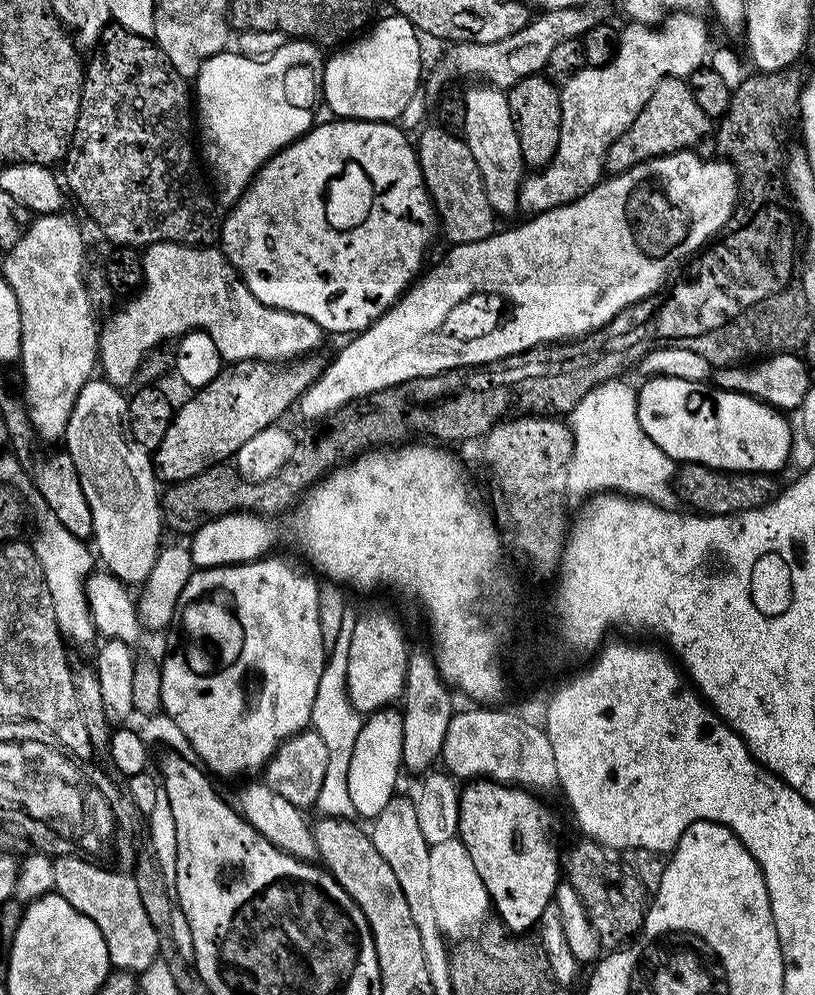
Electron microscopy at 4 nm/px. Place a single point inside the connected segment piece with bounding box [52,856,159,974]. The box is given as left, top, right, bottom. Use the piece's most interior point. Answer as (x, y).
(110, 898)

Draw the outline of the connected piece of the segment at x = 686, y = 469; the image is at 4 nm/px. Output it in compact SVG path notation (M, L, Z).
M705 464L679 465L674 477L674 487L681 501L689 504L689 509L705 516L725 516L735 512L745 512L769 504L778 495L775 475L767 472L723 472Z

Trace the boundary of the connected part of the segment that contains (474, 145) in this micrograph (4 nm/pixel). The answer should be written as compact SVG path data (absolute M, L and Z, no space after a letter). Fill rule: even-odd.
M483 87L472 88L463 93L466 122L462 137L474 154L495 215L500 218L517 215L520 207L520 184L526 175L522 146L518 146L518 134L514 134L514 118L510 118L507 95L496 87Z

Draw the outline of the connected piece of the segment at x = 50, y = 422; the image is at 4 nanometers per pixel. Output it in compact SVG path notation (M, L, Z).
M40 214L29 223L27 230L24 232L22 239L12 248L7 249L4 260L4 272L2 278L10 286L10 290L14 290L14 298L18 298L18 306L20 307L20 317L22 318L22 342L20 343L20 359L18 361L18 371L24 382L24 390L22 399L24 405L28 408L28 420L32 424L33 433L37 437L40 436L44 440L63 441L64 431L66 430L66 422L70 422L70 414L74 410L74 402L78 398L78 394L82 390L82 386L86 386L86 382L93 379L94 373L98 368L98 320L92 317L92 300L93 297L88 291L86 276L84 272L84 236L80 233L80 228L65 214Z

